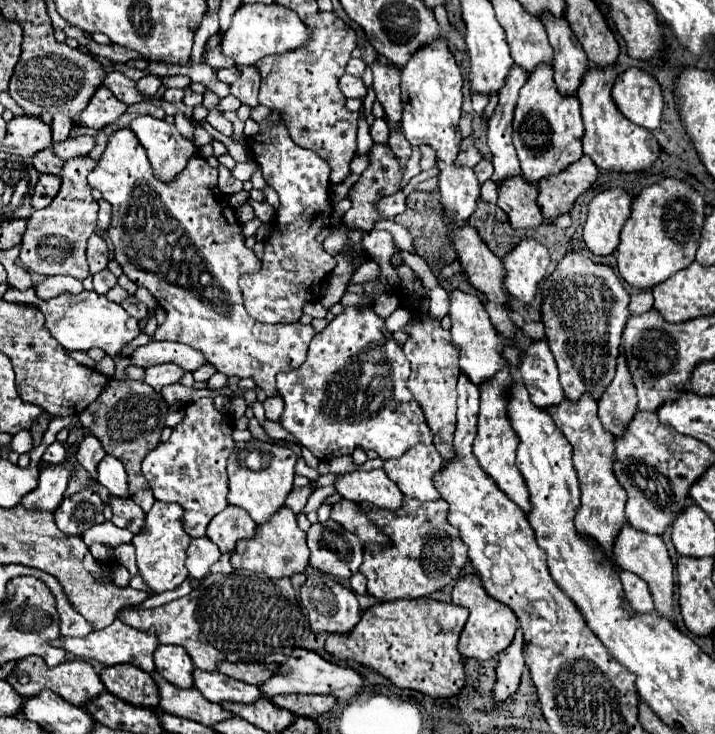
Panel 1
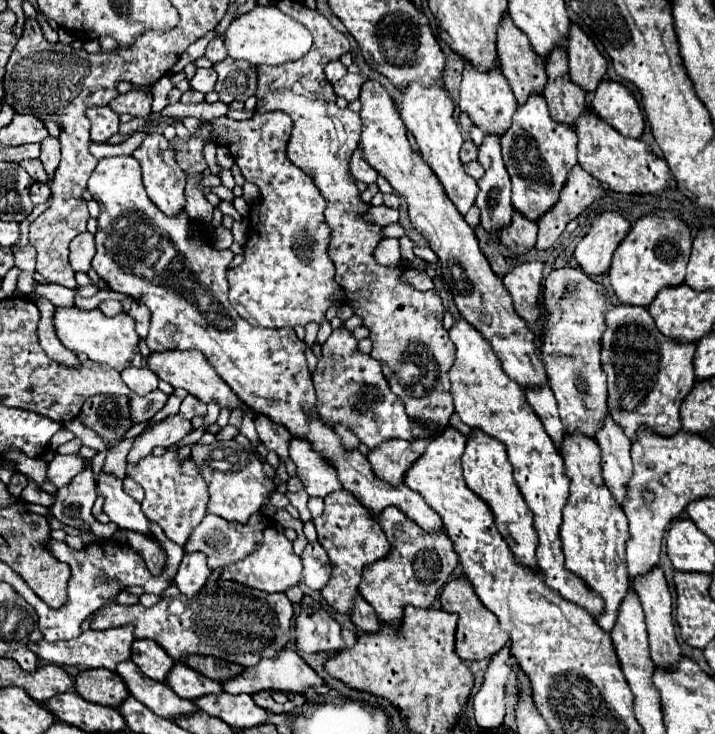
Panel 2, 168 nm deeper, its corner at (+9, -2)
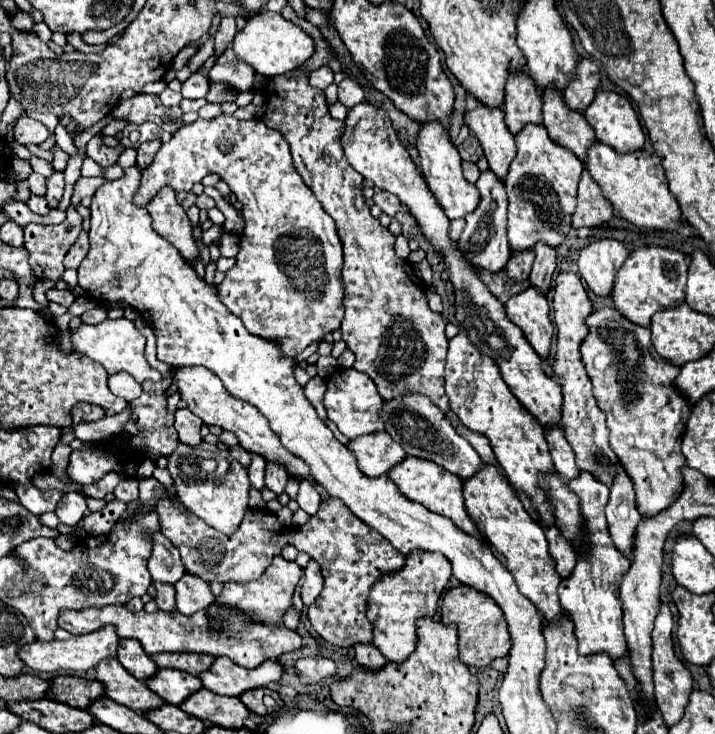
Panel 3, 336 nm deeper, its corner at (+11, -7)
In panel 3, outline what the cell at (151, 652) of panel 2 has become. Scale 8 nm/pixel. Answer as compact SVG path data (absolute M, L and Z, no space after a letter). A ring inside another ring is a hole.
M122 639L118 661L140 681L148 681L158 671L158 665L150 659L150 655L136 639Z

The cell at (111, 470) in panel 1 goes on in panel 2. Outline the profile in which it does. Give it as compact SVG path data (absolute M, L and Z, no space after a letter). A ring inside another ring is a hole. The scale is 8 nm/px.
M100 474L98 492L102 492L106 498L104 512L110 516L112 522L116 522L120 528L126 528L144 536L152 536L150 520L140 510L140 504L134 498L128 498L124 494L122 482L118 478Z

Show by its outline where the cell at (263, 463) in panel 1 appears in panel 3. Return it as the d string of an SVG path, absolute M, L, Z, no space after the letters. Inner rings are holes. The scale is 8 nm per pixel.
M180 443L178 449L168 457L168 471L170 471L170 475L176 483L176 493L180 495L182 503L190 509L190 513L204 519L210 527L214 527L216 531L226 533L226 535L234 533L240 527L246 511L250 509L248 495L250 495L252 483L248 479L248 469L232 459L230 471L222 479L216 479L216 481L186 481L186 479L182 479L182 459L184 459L186 451L188 451L188 445Z

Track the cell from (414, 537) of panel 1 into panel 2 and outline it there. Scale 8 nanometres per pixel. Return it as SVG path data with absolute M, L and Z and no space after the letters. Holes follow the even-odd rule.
M394 506L386 508L376 520L390 540L392 552L386 558L364 568L358 590L362 598L376 610L378 620L398 630L404 606L412 604L416 608L428 608L434 602L434 598L458 566L458 554L454 552L452 540L446 534L428 534L420 530L420 526L410 522Z

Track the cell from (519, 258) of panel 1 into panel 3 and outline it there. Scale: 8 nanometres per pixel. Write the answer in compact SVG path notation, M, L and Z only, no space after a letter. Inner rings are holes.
M530 285L526 291L510 297L510 301L506 303L506 315L522 329L528 343L544 359L548 355L550 339L554 333L546 295L538 287Z

